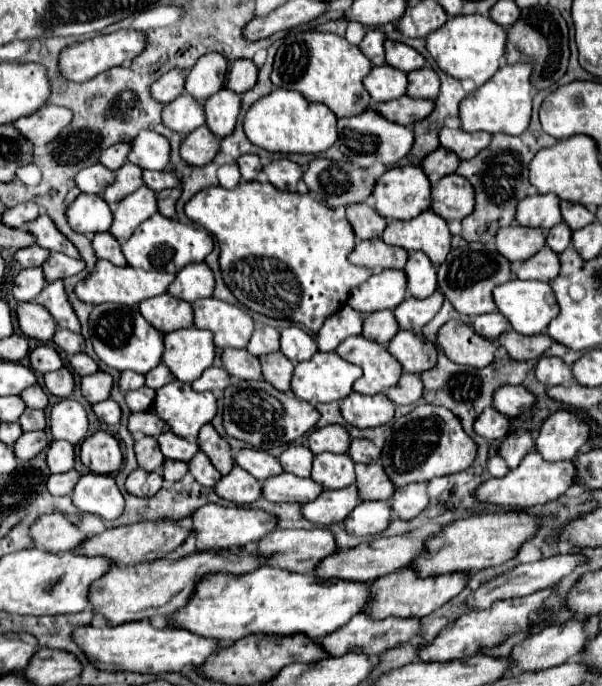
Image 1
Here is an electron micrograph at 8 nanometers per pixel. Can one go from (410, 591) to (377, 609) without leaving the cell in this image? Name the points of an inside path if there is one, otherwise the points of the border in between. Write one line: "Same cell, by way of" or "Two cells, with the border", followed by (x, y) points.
Same cell, by way of (392, 597)

